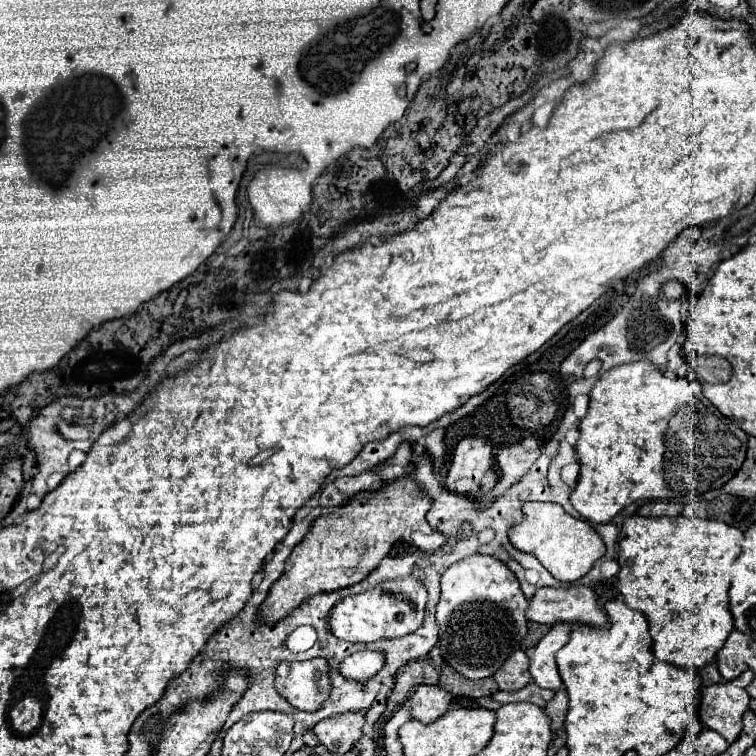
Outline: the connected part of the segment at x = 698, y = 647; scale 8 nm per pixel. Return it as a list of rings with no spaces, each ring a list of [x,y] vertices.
[[[633,515],[633,517],[627,517],[625,523],[623,523],[623,529],[619,533],[619,565],[621,565],[621,571],[619,571],[619,591],[623,593],[625,597],[625,603],[631,607],[631,609],[641,609],[641,613],[647,617],[649,621],[649,633],[653,637],[653,653],[657,659],[661,661],[667,661],[667,663],[673,663],[677,667],[693,667],[693,669],[701,669],[703,665],[707,665],[715,655],[717,651],[721,649],[721,645],[725,643],[725,639],[729,637],[729,633],[733,631],[733,615],[729,611],[729,585],[731,585],[731,579],[733,579],[733,563],[737,559],[737,555],[743,551],[743,539],[745,539],[745,532],[723,523],[723,521],[711,521],[711,519],[695,519],[695,517],[685,517],[685,515],[679,515],[677,519],[673,517],[641,517],[641,515]]]

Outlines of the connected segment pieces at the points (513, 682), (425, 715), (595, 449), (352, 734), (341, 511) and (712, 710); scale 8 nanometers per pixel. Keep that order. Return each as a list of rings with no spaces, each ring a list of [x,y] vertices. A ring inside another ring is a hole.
[[[521,649],[515,651],[493,675],[493,679],[499,683],[501,691],[519,691],[533,681],[529,673],[529,657]]]
[[[419,685],[415,695],[409,699],[413,719],[421,723],[437,721],[451,705],[453,695],[437,685]]]
[[[635,361],[635,363],[625,363],[625,365],[617,365],[609,371],[605,371],[597,383],[593,385],[591,389],[591,401],[589,401],[589,409],[587,409],[587,415],[581,419],[581,425],[579,425],[579,441],[577,441],[577,461],[581,465],[581,471],[579,471],[579,479],[577,479],[577,487],[573,489],[571,493],[571,503],[573,507],[581,513],[583,519],[587,519],[589,523],[609,523],[623,507],[631,505],[633,501],[637,499],[651,499],[651,501],[675,501],[675,503],[681,503],[687,495],[703,495],[711,489],[719,489],[723,487],[741,467],[743,459],[745,459],[745,453],[747,453],[747,435],[737,427],[733,425],[733,421],[727,421],[717,409],[713,403],[709,403],[703,393],[701,393],[701,385],[697,381],[689,381],[689,379],[681,379],[681,377],[675,377],[675,379],[669,379],[665,377],[653,363],[649,361]]]
[[[341,713],[315,725],[315,735],[333,753],[347,753],[355,747],[365,725],[363,713]]]
[[[399,477],[373,495],[375,497],[365,495],[361,501],[349,499],[343,507],[335,507],[331,513],[321,515],[311,523],[309,533],[287,557],[285,573],[279,577],[279,581],[275,581],[269,597],[261,605],[261,621],[279,621],[311,595],[337,591],[359,583],[379,565],[379,561],[399,539],[409,539],[409,535],[417,529],[423,533],[433,531],[425,519],[427,511],[431,509],[431,499],[415,479]]]
[[[745,671],[733,681],[721,681],[701,691],[699,717],[717,731],[727,743],[733,743],[743,729],[743,715],[749,709],[747,685],[755,679],[753,671]]]

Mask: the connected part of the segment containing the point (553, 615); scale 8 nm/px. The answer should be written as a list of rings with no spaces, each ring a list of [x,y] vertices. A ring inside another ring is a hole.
[[[571,585],[567,589],[541,587],[533,595],[527,619],[543,625],[555,623],[585,623],[585,625],[605,625],[607,617],[597,607],[595,593],[585,585]]]

